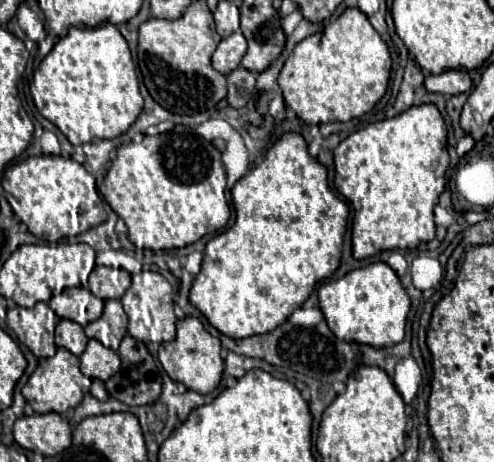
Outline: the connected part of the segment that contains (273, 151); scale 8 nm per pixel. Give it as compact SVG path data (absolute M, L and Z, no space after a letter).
M288 132L276 140L262 162L234 184L231 194L236 222L206 244L202 270L190 290L190 302L218 332L230 338L248 338L278 328L306 302L316 282L334 274L340 264L350 208L332 192L328 186L328 170L310 156L306 140L296 132Z

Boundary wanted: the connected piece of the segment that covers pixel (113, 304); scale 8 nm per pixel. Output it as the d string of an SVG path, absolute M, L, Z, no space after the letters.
M106 300L104 312L98 320L90 322L84 330L88 338L100 340L106 348L118 350L120 340L127 334L128 317L120 300Z

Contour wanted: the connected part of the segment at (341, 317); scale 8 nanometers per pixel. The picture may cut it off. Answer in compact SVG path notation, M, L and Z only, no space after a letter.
M372 262L364 268L348 272L340 280L322 284L318 288L318 298L328 326L340 340L384 348L398 344L404 338L410 298L400 284L400 278L386 262Z

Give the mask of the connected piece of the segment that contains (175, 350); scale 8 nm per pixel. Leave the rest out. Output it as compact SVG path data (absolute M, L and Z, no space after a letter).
M186 316L176 322L178 334L172 342L164 342L158 348L158 360L168 372L168 376L176 382L182 382L186 388L198 392L198 394L208 394L212 392L224 372L224 360L220 356L220 340L210 336L208 330L202 326L198 318Z

